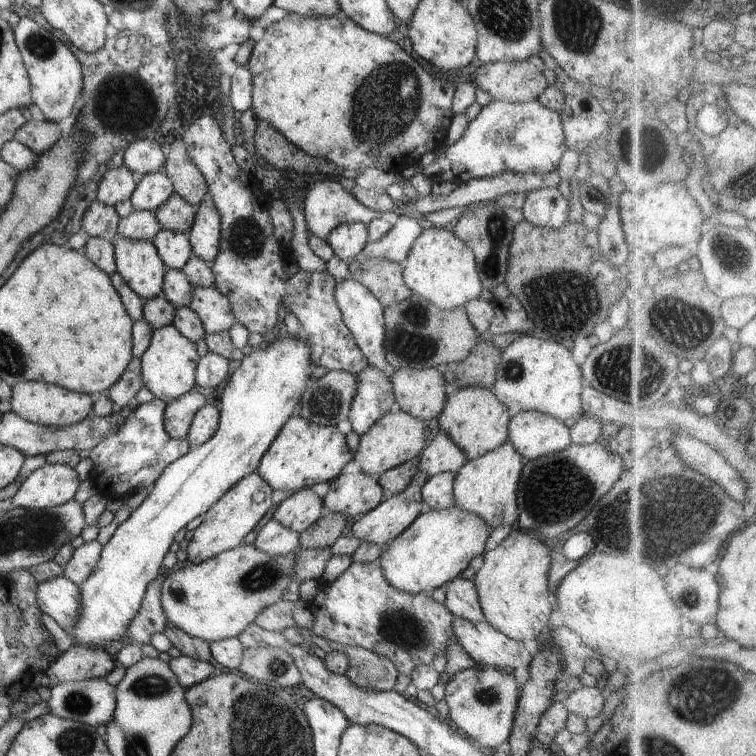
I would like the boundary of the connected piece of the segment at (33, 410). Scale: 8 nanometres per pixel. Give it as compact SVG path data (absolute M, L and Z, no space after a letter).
M24 381L11 387L11 410L20 418L48 427L76 424L93 413L96 397L42 381Z

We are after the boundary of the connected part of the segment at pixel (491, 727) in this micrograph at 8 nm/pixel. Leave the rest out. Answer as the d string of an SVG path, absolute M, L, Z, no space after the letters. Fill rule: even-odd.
M480 664L456 672L445 684L450 723L482 748L497 748L507 742L518 708L520 685L513 673Z

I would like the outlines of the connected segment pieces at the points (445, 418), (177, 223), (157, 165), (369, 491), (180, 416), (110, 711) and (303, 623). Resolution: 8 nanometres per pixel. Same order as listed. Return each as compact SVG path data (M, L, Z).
M466 386L459 389L456 394L447 395L446 404L437 416L437 420L440 430L458 444L469 459L474 459L506 442L507 424L511 417L506 406L496 398L493 388Z
M172 193L172 196L155 210L155 215L162 229L187 232L195 220L196 212L197 205L192 205L182 196Z
M136 140L124 150L123 161L137 177L162 169L167 148L152 140Z
M363 471L340 473L329 482L329 487L323 498L325 512L340 513L347 518L366 514L384 500L384 489L377 478Z
M195 389L167 402L164 410L164 428L173 439L186 439L196 412L206 405L206 397Z
M105 678L82 681L66 681L50 688L50 698L46 700L49 714L56 714L66 720L84 723L95 729L100 724L108 724L114 716L116 706L116 687L110 685Z
M298 599L297 601L280 600L268 608L264 608L254 623L268 631L282 632L285 628L296 627L308 630L314 626L314 614L309 603Z

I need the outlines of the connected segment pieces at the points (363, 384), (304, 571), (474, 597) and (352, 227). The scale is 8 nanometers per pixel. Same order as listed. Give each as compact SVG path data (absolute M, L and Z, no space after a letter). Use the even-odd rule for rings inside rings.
M369 364L356 378L358 386L348 416L354 432L362 436L378 418L394 410L396 402L390 379L378 368Z
M331 548L300 549L296 558L296 572L292 578L292 589L297 589L304 580L321 580L326 563L332 558Z
M464 575L448 583L444 604L454 617L473 623L485 620L474 581L465 579Z
M358 222L341 224L326 236L326 240L336 256L339 256L343 261L346 258L359 256L368 242L367 238L368 229L366 225Z

